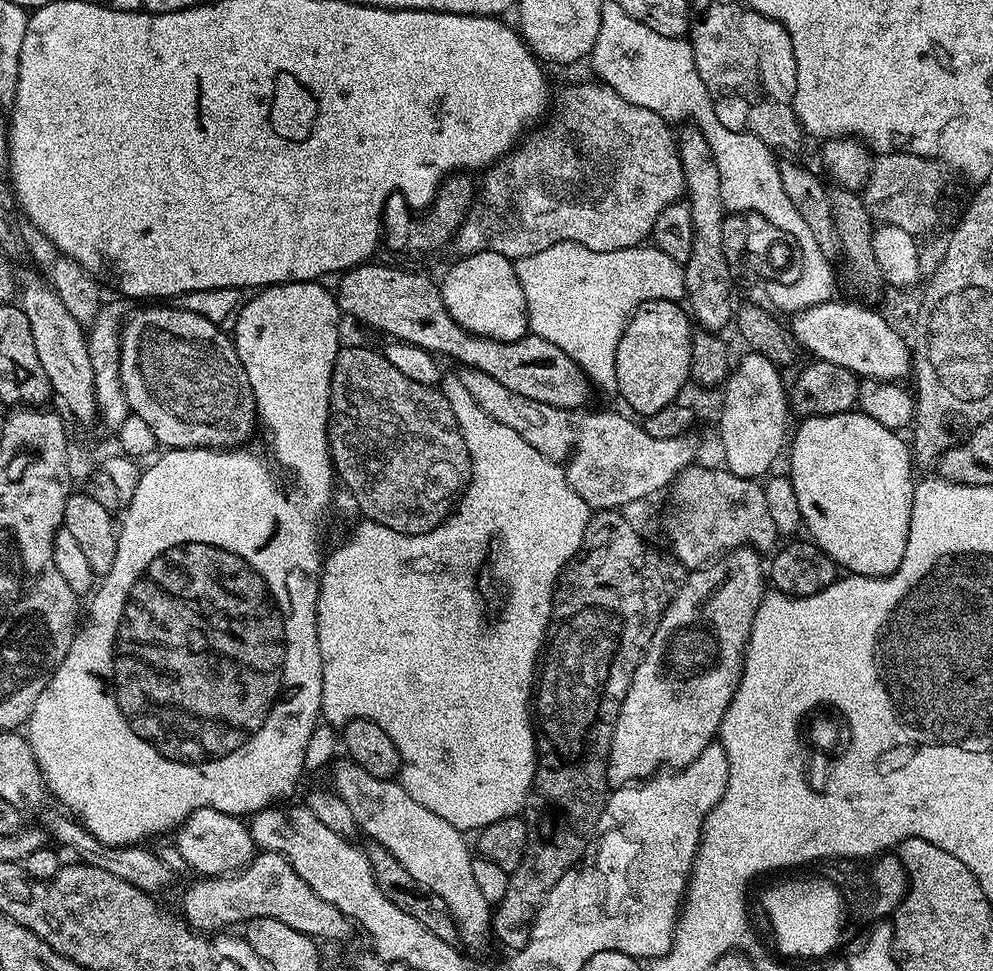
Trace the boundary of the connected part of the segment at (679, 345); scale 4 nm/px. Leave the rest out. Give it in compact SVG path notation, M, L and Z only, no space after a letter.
M674 300L642 302L628 320L618 342L616 392L637 417L649 416L654 410L662 410L662 406L677 403L679 396L676 395L683 390L684 383L689 383L694 324L689 313L680 307Z

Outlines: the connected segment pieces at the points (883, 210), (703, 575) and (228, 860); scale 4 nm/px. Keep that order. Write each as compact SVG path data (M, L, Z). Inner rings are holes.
M889 152L877 155L872 161L870 178L862 189L865 208L880 224L899 226L906 234L923 238L940 220L940 199L944 196L944 187L948 180L944 177L945 165L939 160L931 160L925 156L913 156L911 152Z
M745 546L743 548L736 548L732 552L726 552L720 559L712 561L711 564L704 565L703 568L689 571L685 575L684 582L676 592L676 596L662 614L662 618L650 638L648 648L644 651L644 657L640 659L640 664L634 670L634 678L630 682L630 690L626 690L626 698L622 702L622 710L618 714L618 722L614 726L614 734L612 735L612 745L608 751L609 785L623 786L639 782L649 776L655 776L663 768L668 770L684 768L690 762L694 762L694 758L698 758L698 754L702 754L702 750L706 750L706 746L710 746L717 739L720 723L726 714L729 702L734 698L736 687L740 681L740 672L744 668L744 650L748 646L748 639L752 633L754 614L758 610L761 600L766 595L766 568L765 565L764 568L760 565L760 560L762 560L761 553L757 552L755 548Z
M213 808L194 810L175 829L176 852L190 867L204 878L227 876L230 872L239 872L245 868L254 855L254 845L249 825L239 816L231 816Z

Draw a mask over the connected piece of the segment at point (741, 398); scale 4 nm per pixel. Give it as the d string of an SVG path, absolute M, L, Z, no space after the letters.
M749 351L747 355L737 364L735 361L722 385L720 448L724 451L723 467L744 480L754 480L767 477L780 451L781 456L785 451L790 436L790 400L777 364L758 352Z

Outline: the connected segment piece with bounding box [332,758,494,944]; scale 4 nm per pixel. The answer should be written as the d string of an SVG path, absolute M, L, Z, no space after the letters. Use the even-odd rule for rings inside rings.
M341 758L336 764L336 769L332 772L332 780L334 791L340 796L342 802L346 802L347 808L354 814L354 820L361 833L368 835L367 838L373 844L381 844L386 850L390 850L390 854L394 854L394 858L398 858L398 862L402 862L402 866L406 866L406 871L410 873L410 878L414 878L414 882L418 882L425 892L433 892L438 894L438 898L442 898L442 902L446 902L446 906L450 906L450 914L456 923L456 929L460 931L460 940L468 944L484 944L490 940L492 929L493 905L488 903L486 898L482 898L482 894L478 890L478 886L474 883L474 859L473 849L466 841L465 833L459 828L450 826L450 822L446 822L446 818L438 818L438 814L434 814L434 810L426 810L426 806L414 802L414 798L410 798L410 794L406 794L403 783L397 782L395 779L383 780L382 778L374 778L362 766L358 766L354 761L347 758Z

